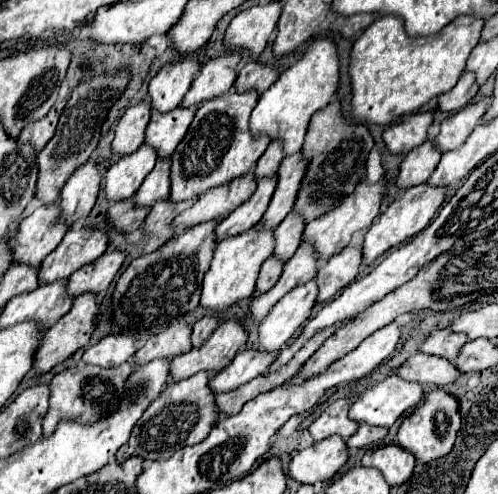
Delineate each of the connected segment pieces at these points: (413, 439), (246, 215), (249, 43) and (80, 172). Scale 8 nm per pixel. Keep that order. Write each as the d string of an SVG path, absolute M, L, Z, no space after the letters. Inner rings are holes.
M434 389L430 391L424 401L420 405L414 407L414 411L404 417L400 429L398 429L398 441L402 447L410 449L418 461L428 463L432 459L444 457L450 453L454 441L456 441L456 433L460 429L460 413L458 413L458 401L442 391L442 389Z
M272 175L272 177L262 177L258 181L258 189L252 193L252 197L240 205L238 209L234 209L216 229L216 237L218 241L222 241L224 237L232 237L232 235L238 235L238 233L244 233L246 229L250 229L252 225L256 225L270 199L272 199L272 193L276 189L276 183L278 183L278 175Z
M266 1L240 11L228 25L224 43L232 49L248 49L252 55L260 55L280 19L282 5L282 1Z
M86 161L84 165L80 165L70 175L66 185L62 187L60 209L62 209L62 217L70 225L74 221L84 219L90 213L90 209L94 207L98 191L100 191L100 181L102 181L104 171L106 171L104 163Z

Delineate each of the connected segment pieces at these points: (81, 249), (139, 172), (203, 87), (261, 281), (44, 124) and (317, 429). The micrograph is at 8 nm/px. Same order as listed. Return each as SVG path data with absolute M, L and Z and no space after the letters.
M72 227L62 243L42 261L40 283L68 279L74 271L98 259L108 247L108 235L92 227Z
M146 143L138 151L120 157L104 175L108 201L130 199L138 191L138 185L142 185L144 177L154 169L156 157L156 151Z
M234 51L230 55L210 59L206 65L202 65L198 77L194 79L190 91L182 101L182 107L204 103L230 91L236 81L238 63L240 63L240 53Z
M272 255L272 257L262 265L262 269L260 269L260 277L258 277L256 289L262 291L262 293L270 291L270 289L276 285L276 281L280 279L282 269L284 269L284 261L280 261L278 257Z
M60 101L58 105L54 105L54 107L50 109L50 113L48 113L46 117L42 117L42 119L38 119L38 121L26 125L26 127L22 129L22 133L20 133L20 139L22 139L22 141L30 141L30 143L36 147L36 151L44 149L44 145L52 139L52 135L54 135L54 131L56 131L56 123L58 123L58 119L60 119L60 113L62 113L64 105L66 105L66 101Z
M338 399L330 407L326 407L326 411L310 425L308 429L310 437L314 441L322 441L332 435L340 435L342 439L348 439L350 435L354 435L354 429L358 429L358 423L348 421L346 417L350 405L352 403L348 399Z

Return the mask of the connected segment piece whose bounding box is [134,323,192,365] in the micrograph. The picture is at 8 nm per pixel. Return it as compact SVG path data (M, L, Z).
M172 323L170 327L152 335L146 341L146 345L136 351L136 355L134 355L136 365L144 365L158 357L174 359L180 353L186 353L192 347L190 333L192 333L192 327L188 323Z

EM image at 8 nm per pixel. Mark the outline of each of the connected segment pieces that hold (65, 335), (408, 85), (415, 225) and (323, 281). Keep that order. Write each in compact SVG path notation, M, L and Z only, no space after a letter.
M82 293L76 297L72 309L44 333L42 345L34 357L34 367L42 373L50 371L84 347L94 333L94 317L98 317L98 313L100 303L96 293Z
M378 17L354 43L350 53L352 115L360 123L388 125L452 89L464 73L470 51L480 41L482 27L482 17L458 17L436 35L410 37L400 17Z
M428 183L414 185L414 187L406 189L406 193L400 195L398 199L394 199L388 205L388 209L378 217L378 221L368 229L368 233L364 237L364 261L372 263L386 249L390 249L390 247L394 247L398 243L404 243L404 241L412 239L416 233L420 233L432 221L434 213L444 203L444 199L446 199L446 189L432 187Z
M346 245L342 253L336 253L330 257L330 261L324 261L316 275L318 283L318 303L328 301L334 297L340 289L344 289L356 275L362 263L362 249L356 245Z

